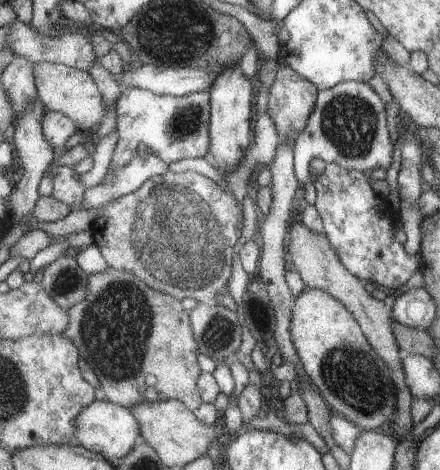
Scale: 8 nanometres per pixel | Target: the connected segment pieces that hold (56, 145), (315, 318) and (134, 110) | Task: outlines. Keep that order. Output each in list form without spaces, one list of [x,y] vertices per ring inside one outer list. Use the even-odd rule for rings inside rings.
[[[47,111],[41,122],[44,138],[53,146],[53,158],[62,156],[68,138],[78,130],[76,122],[61,112]]]
[[[305,288],[295,298],[291,312],[290,336],[299,356],[301,369],[310,377],[312,385],[324,397],[332,413],[338,413],[353,422],[362,431],[381,430],[384,422],[391,422],[396,414],[398,391],[391,378],[387,363],[376,354],[368,342],[363,327],[355,315],[327,292],[317,288]]]
[[[126,87],[115,104],[118,142],[103,182],[110,183],[115,173],[137,154],[139,147],[148,148],[150,153],[168,164],[182,159],[206,157],[211,150],[210,104],[210,95],[207,91],[175,97],[155,95],[152,91]]]

